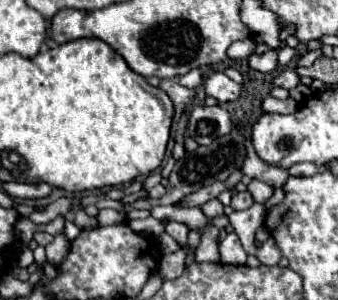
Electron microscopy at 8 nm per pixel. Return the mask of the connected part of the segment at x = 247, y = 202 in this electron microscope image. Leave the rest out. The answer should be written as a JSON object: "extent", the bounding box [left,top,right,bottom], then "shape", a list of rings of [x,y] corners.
{"extent":[231,191,253,209],"shape":[[[239,191],[237,195],[233,195],[231,199],[231,207],[233,209],[249,209],[253,205],[253,197],[249,191]]]}

